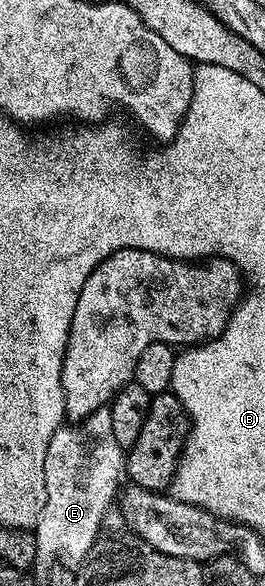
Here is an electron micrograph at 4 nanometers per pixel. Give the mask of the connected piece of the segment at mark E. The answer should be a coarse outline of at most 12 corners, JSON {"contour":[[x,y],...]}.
{"contour":[[107,406],[54,429],[36,563],[78,565],[119,492]]}

